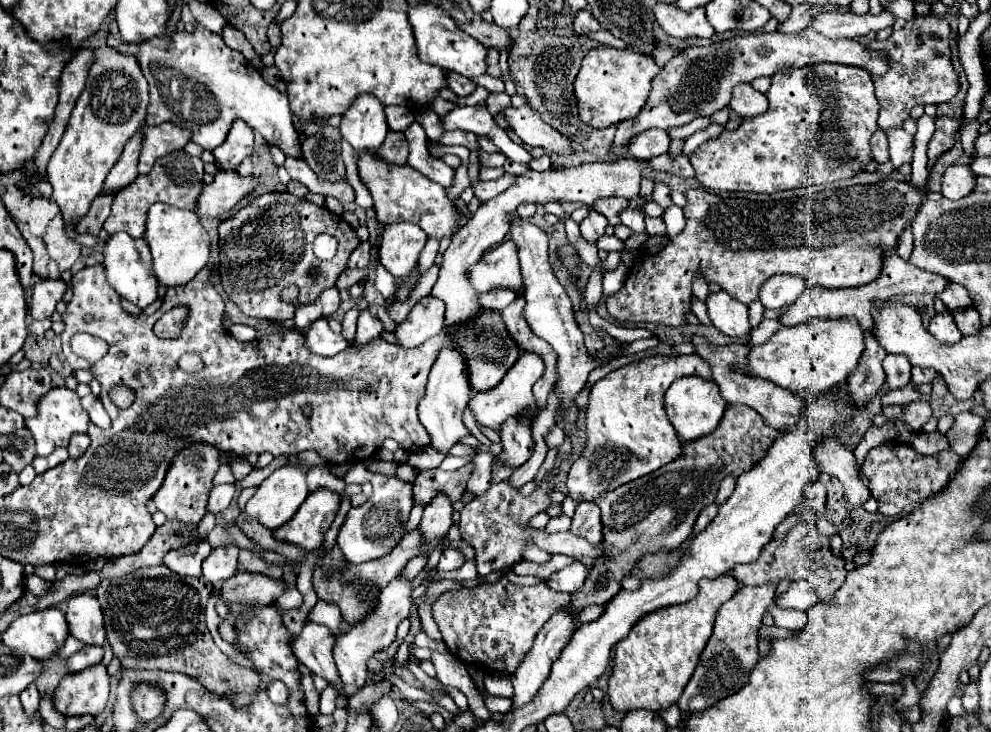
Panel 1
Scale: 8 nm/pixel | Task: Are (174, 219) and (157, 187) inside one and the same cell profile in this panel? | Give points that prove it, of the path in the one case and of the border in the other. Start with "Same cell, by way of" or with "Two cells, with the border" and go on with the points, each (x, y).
Two cells, with the border (144, 237), (147, 213), (148, 210), (152, 207), (152, 204), (155, 204), (156, 202), (161, 202), (170, 204), (170, 206), (176, 208), (195, 211)

